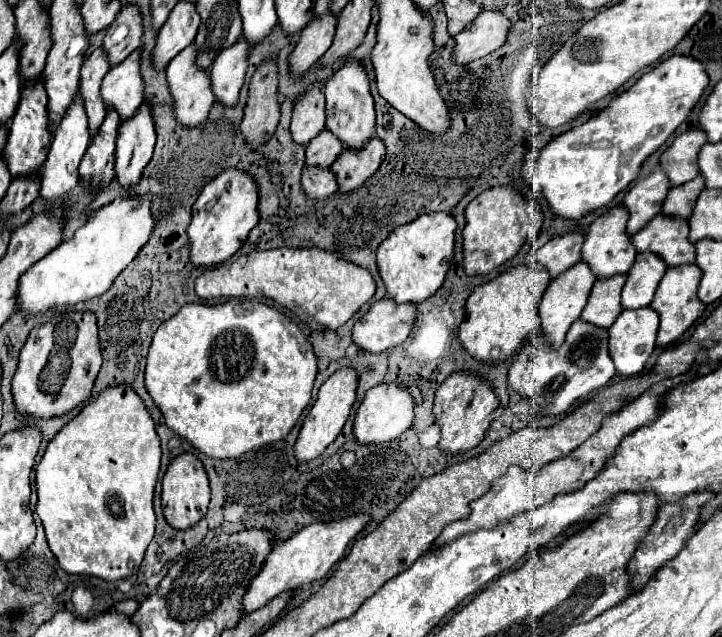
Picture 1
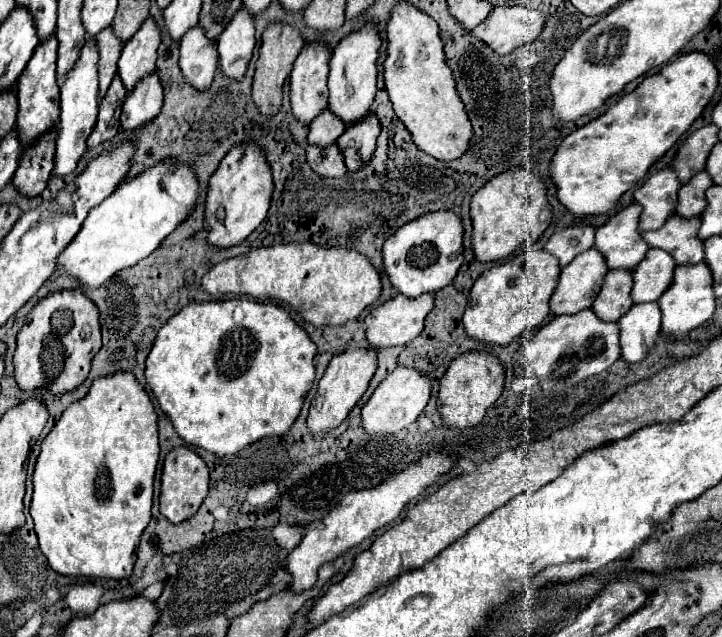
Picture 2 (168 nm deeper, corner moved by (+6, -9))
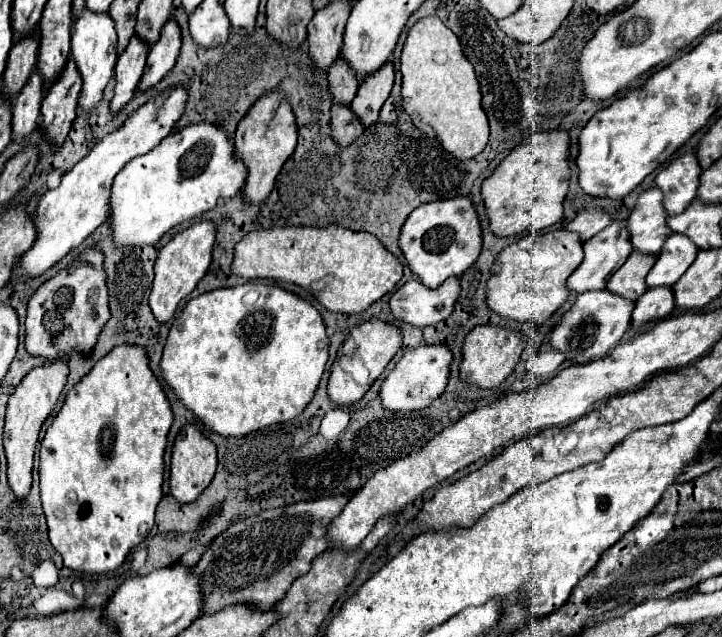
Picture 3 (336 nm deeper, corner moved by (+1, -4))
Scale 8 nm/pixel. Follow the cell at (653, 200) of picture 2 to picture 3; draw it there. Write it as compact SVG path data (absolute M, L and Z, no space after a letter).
M685 153L669 163L657 177L655 187L663 191L663 207L667 215L679 215L697 197L701 167L695 153Z

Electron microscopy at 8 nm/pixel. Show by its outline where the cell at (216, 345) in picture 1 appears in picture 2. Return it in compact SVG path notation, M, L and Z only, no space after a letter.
M232 298L232 300L210 300L210 302L192 302L188 306L184 306L176 316L172 316L158 332L154 346L146 358L146 380L148 386L152 388L160 408L170 416L176 432L192 446L196 448L204 448L208 452L214 454L236 454L238 450L242 450L244 446L266 438L266 436L282 436L284 432L290 430L290 426L294 424L294 420L300 414L300 408L304 404L304 398L308 394L308 390L312 388L312 380L314 380L314 356L316 356L316 344L310 340L310 336L306 334L304 328L300 328L288 310L284 310L282 306L276 306L274 302L254 302L248 298Z

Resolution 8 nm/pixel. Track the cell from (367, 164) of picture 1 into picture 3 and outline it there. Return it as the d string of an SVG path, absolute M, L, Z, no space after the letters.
M387 63L385 67L381 67L381 71L373 73L359 85L359 91L357 91L351 107L353 107L355 115L361 115L361 123L365 123L365 129L369 129L373 123L377 123L379 111L391 93L393 77L395 77L393 65Z

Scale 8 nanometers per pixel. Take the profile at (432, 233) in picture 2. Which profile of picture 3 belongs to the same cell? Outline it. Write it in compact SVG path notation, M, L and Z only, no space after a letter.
M469 197L445 199L425 203L413 213L401 227L399 247L407 259L411 273L429 289L439 287L449 277L463 275L479 257L481 251L481 227L475 207Z

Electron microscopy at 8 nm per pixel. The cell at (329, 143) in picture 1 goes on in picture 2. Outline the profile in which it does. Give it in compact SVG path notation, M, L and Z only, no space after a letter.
M324 108L312 122L310 122L310 144L332 144L344 132L344 122L330 110Z

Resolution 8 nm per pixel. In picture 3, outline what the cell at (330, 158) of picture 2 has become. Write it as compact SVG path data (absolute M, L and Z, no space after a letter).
M333 105L331 107L331 135L339 147L349 147L363 135L363 125L351 113L349 107Z

